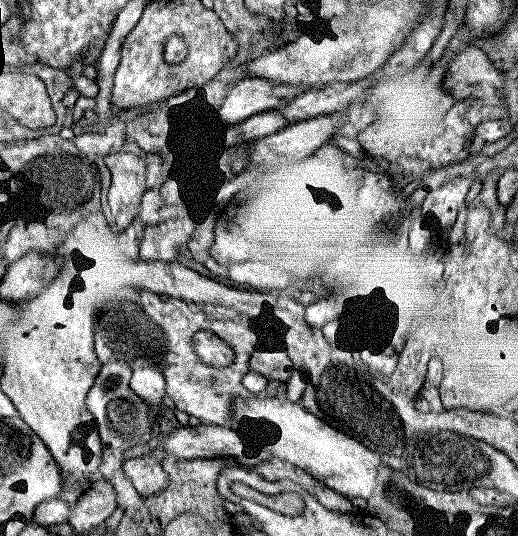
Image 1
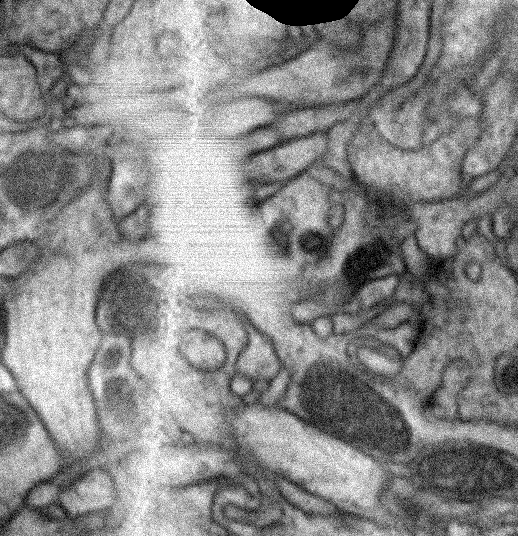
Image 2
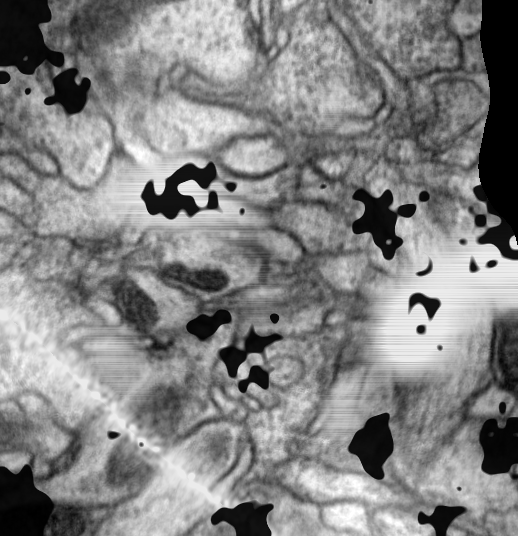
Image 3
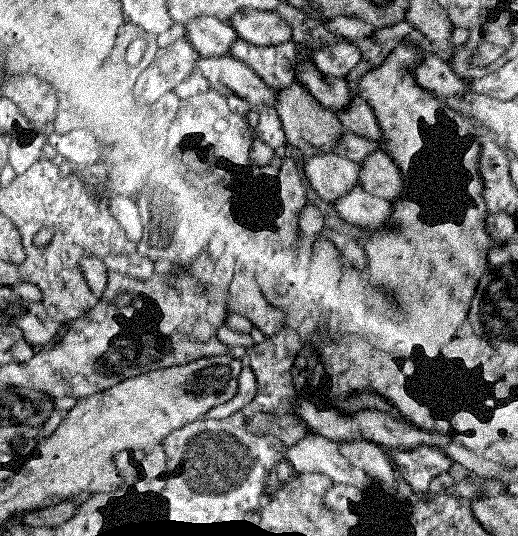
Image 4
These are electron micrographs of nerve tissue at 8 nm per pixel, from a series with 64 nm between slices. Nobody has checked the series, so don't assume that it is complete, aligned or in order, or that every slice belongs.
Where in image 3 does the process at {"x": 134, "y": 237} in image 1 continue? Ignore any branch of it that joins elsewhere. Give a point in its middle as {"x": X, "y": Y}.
{"x": 374, "y": 285}

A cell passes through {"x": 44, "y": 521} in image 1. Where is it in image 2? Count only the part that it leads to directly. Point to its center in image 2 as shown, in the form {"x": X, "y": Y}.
{"x": 45, "y": 494}

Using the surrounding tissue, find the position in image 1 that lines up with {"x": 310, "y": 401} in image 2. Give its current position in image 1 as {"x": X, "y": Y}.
{"x": 325, "y": 403}

